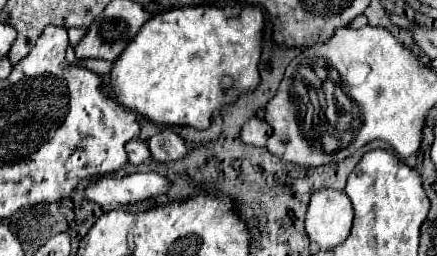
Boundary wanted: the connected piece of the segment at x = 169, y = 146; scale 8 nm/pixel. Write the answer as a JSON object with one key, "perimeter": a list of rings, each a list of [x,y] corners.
{"perimeter":[[[166,128],[160,134],[154,134],[148,140],[148,148],[150,148],[152,158],[154,160],[160,160],[160,162],[178,160],[178,158],[182,158],[182,156],[188,154],[184,140],[176,132],[172,132],[170,128]]]}

